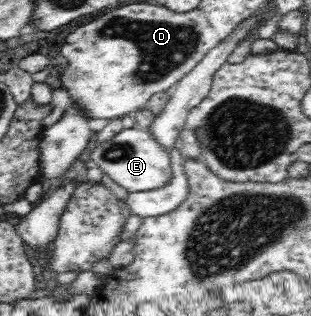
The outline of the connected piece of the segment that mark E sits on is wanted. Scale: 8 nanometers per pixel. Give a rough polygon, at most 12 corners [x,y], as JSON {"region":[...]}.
{"region":[[124,128],[90,159],[130,193],[171,178],[170,153],[147,130]]}

